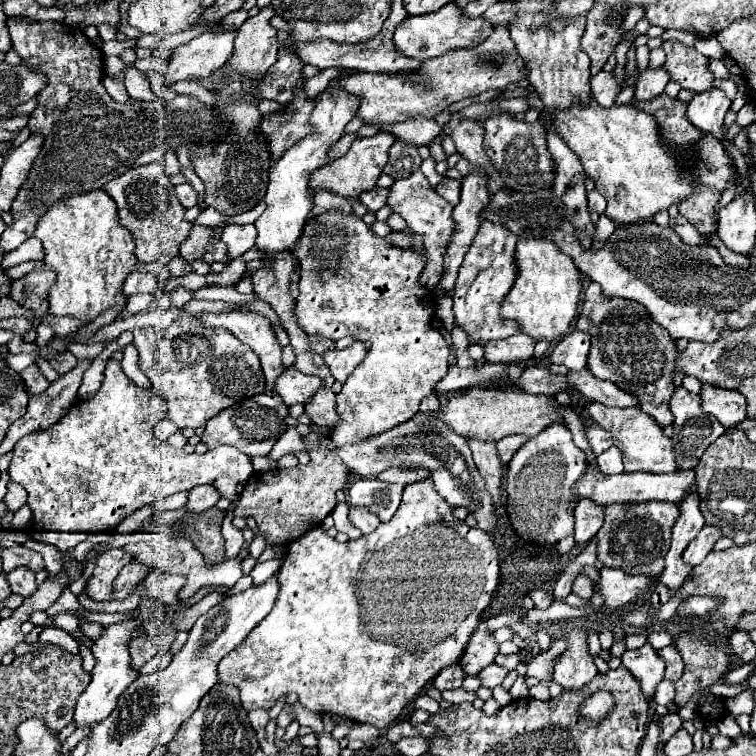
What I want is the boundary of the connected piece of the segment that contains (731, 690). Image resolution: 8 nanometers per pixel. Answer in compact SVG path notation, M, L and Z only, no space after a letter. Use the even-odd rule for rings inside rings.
M747 681L736 685L731 685L726 682L718 682L710 686L710 688L708 688L708 692L714 693L714 695L718 697L722 696L723 698L730 698L742 692L747 686Z

